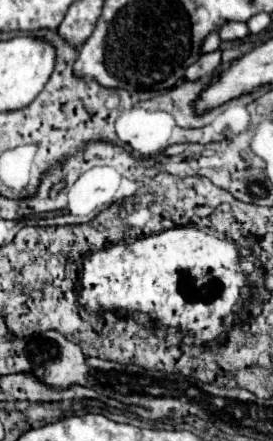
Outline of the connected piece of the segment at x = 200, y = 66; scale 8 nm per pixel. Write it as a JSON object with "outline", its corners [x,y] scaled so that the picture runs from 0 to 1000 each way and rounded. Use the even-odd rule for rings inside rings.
{"outline":[[[788,113],[788,118],[766,118],[766,122],[736,122],[729,136],[678,159],[678,177],[685,181],[758,177],[802,150],[802,141],[810,141],[810,113]]]}

